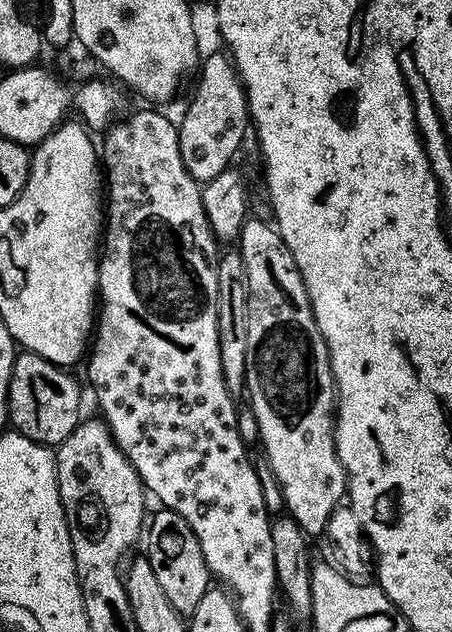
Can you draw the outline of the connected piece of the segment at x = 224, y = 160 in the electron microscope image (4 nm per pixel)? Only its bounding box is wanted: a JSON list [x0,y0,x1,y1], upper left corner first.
[177,50,251,184]

